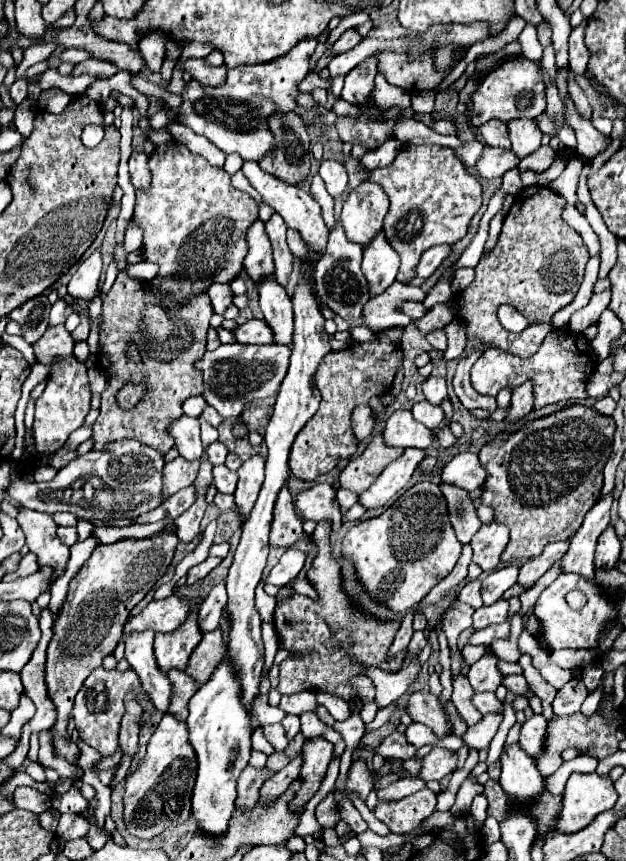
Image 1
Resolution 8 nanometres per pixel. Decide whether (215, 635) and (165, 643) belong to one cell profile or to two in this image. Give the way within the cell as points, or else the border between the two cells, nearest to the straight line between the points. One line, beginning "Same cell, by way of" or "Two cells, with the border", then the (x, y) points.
Two cells, with the border (184, 671), (184, 669), (187, 667), (188, 661), (190, 660), (193, 650), (197, 647), (197, 644), (199, 644), (199, 642), (202, 640), (204, 633)

